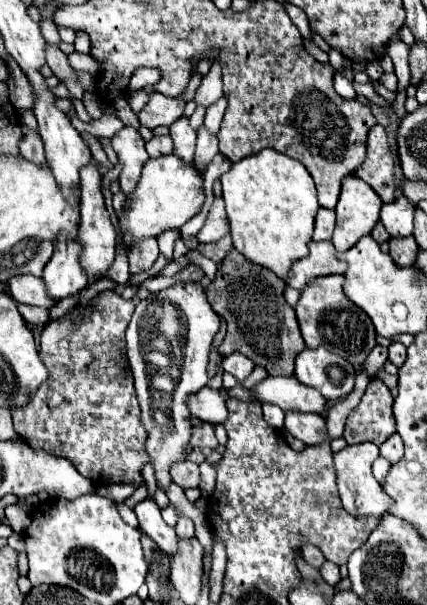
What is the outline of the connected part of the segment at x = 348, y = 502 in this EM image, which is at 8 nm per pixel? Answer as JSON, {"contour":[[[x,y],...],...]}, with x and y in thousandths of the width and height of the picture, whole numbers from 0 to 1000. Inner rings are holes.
{"contour":[[[864,732],[813,736],[785,749],[785,779],[789,779],[794,818],[799,818],[808,845],[831,851],[831,855],[845,855],[845,851],[892,855],[902,848],[902,841],[911,841],[911,835],[916,835],[911,821],[902,821],[892,802],[878,795],[878,788],[869,782],[869,769],[883,755],[888,755],[888,739],[864,736]]]}

